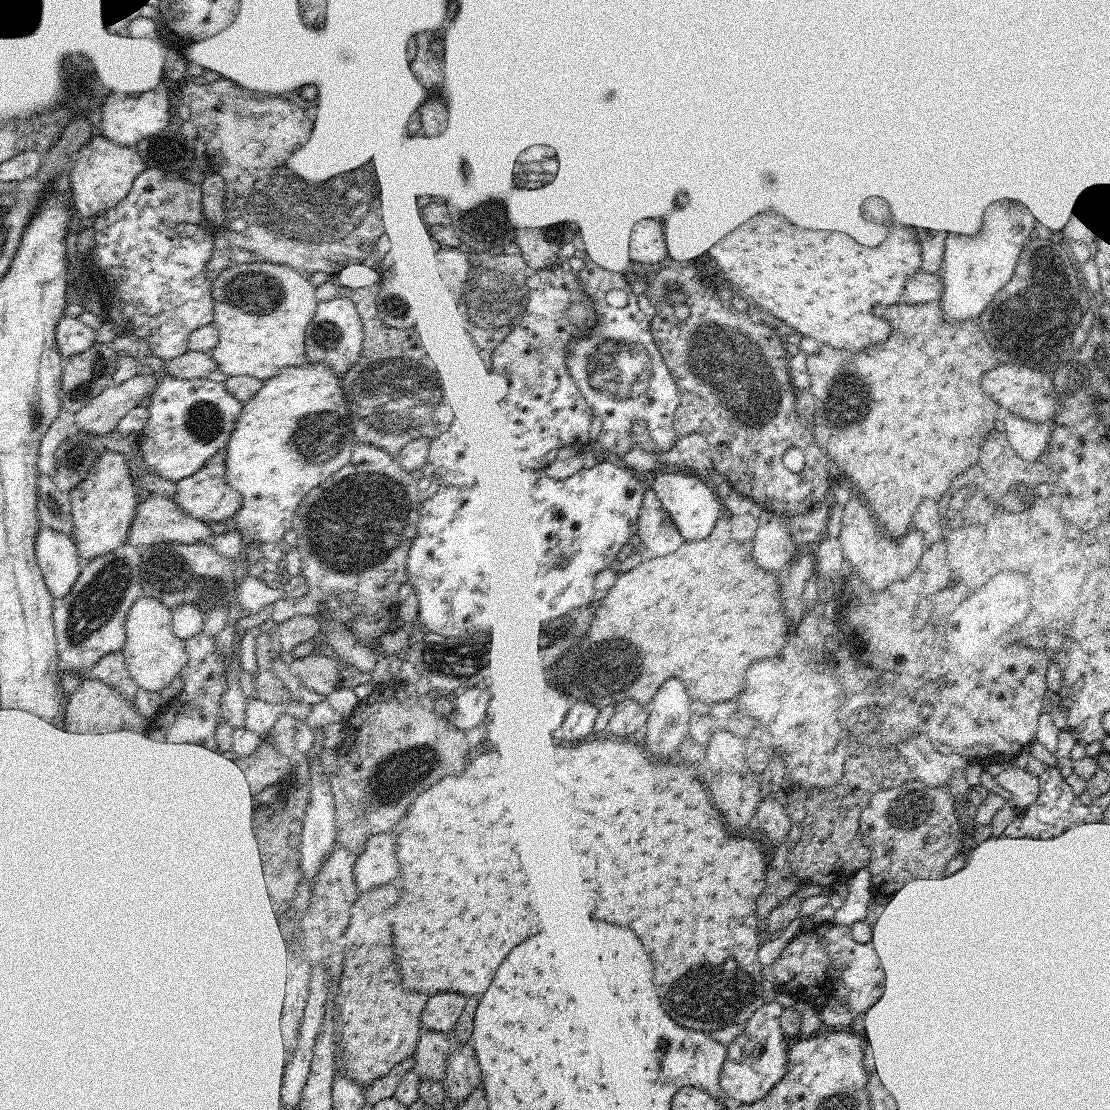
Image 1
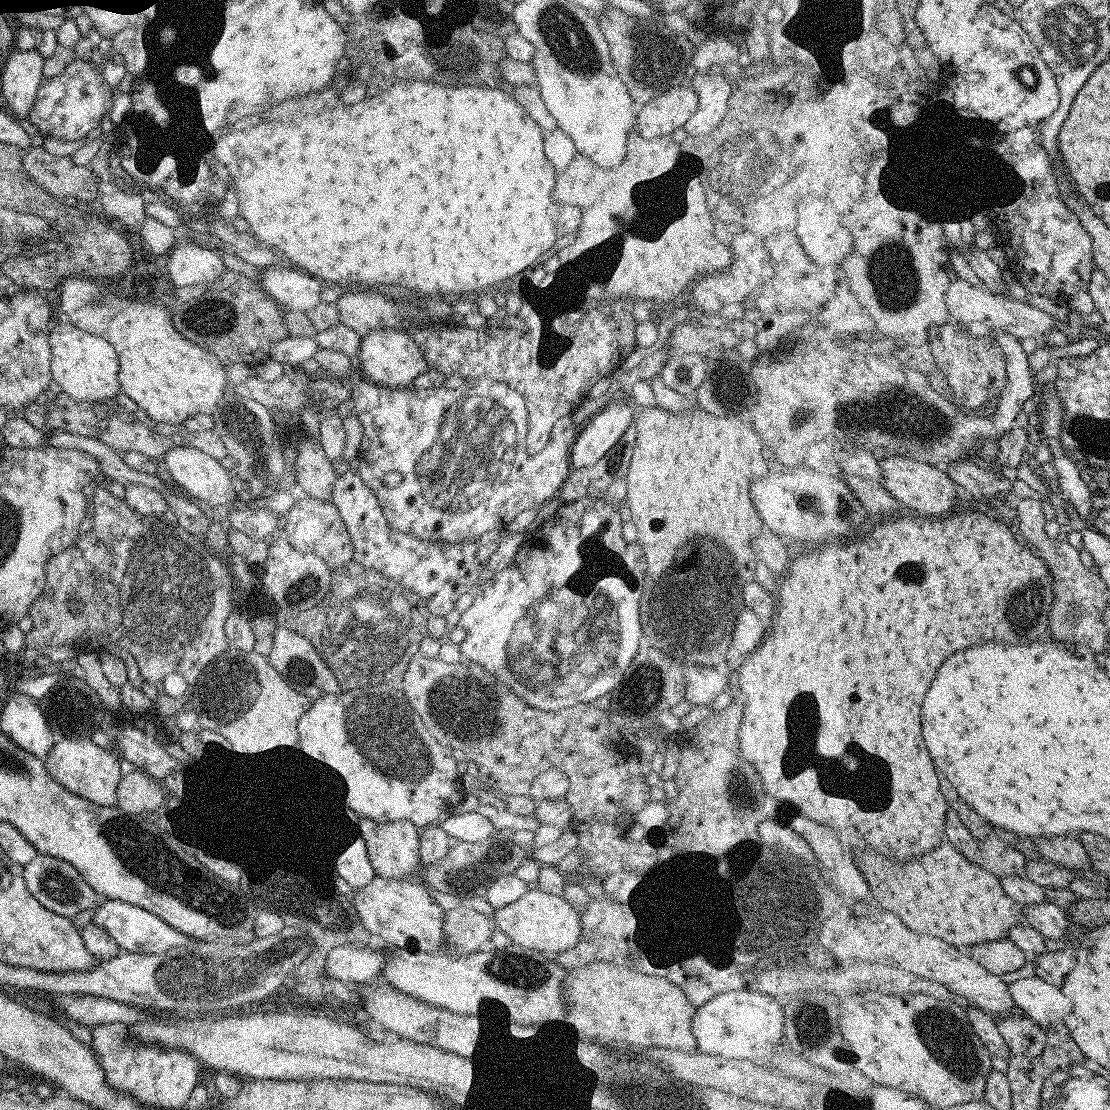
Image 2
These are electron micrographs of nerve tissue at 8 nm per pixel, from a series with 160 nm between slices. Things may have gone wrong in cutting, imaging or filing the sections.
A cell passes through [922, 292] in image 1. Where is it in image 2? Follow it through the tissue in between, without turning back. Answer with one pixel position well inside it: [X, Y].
[558, 149]

